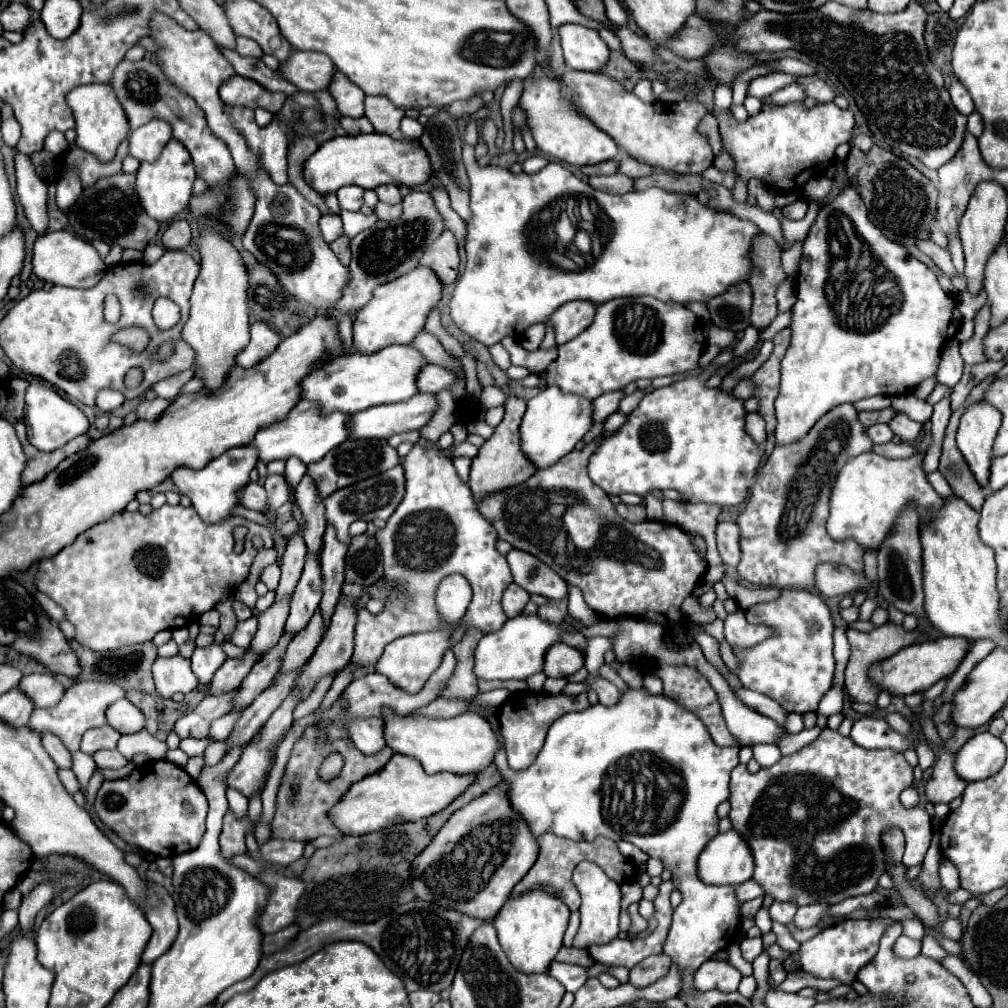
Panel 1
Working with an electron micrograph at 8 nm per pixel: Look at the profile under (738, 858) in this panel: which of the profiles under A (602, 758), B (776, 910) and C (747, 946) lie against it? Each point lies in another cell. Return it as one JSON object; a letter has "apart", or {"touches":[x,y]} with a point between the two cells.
{"A":{"touches":[697,867]},"B":"apart","C":"apart"}

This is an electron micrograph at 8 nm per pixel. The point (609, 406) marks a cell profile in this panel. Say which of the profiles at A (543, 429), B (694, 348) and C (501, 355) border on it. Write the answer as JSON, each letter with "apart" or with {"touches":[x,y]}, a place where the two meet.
{"A":{"touches":[591,412]},"B":{"touches":[606,392]},"C":"apart"}

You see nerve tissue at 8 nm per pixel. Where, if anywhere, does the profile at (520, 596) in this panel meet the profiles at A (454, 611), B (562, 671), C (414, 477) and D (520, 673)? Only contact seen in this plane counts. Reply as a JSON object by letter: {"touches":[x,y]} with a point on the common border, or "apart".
{"A":"apart","B":"apart","C":{"touches":[501,600]},"D":{"touches":[514,616]}}

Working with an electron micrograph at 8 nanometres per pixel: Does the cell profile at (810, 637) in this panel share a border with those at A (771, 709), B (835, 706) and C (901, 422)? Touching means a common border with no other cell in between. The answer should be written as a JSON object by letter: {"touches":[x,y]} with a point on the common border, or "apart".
{"A":{"touches":[768,696]},"B":{"touches":[823,696]},"C":"apart"}

